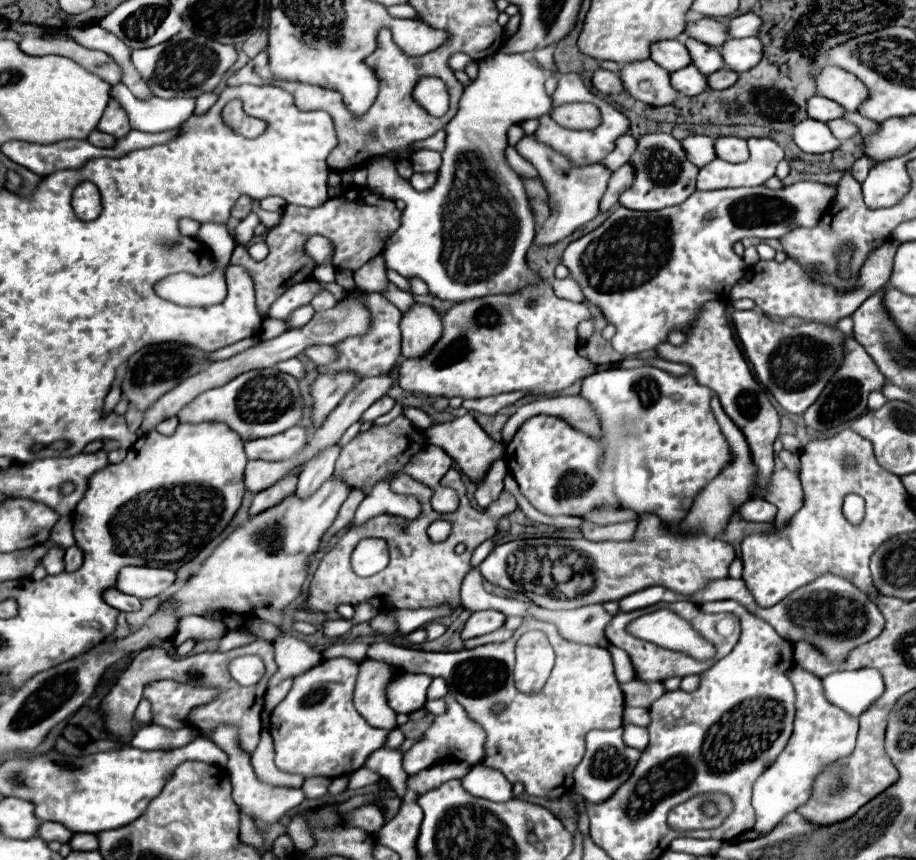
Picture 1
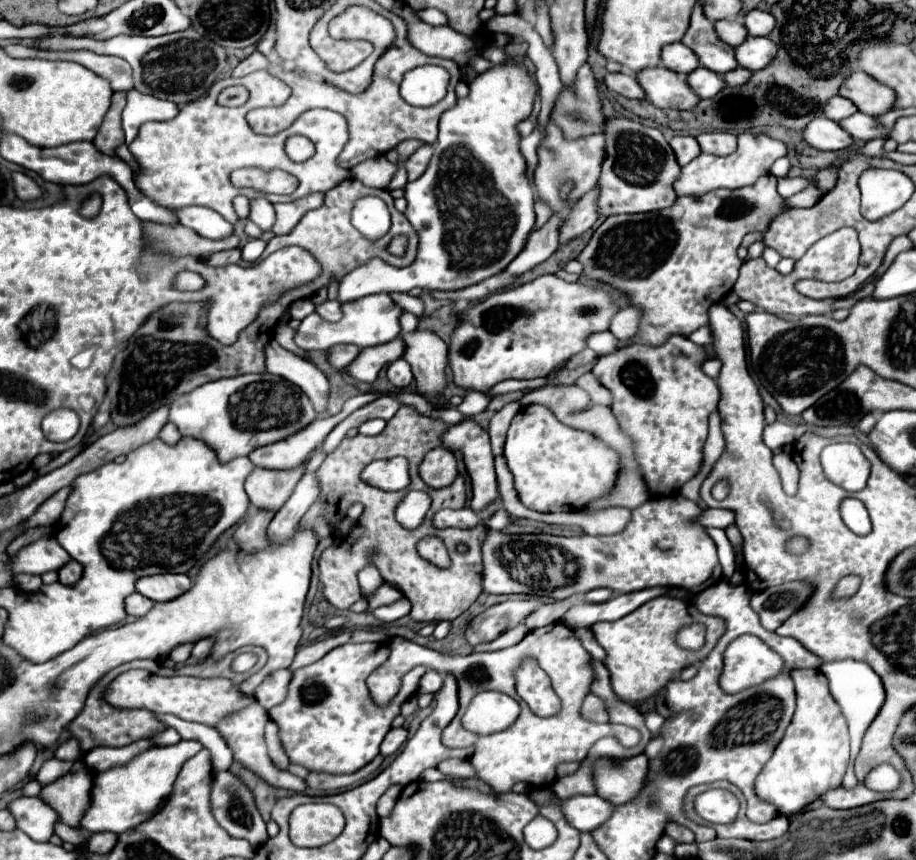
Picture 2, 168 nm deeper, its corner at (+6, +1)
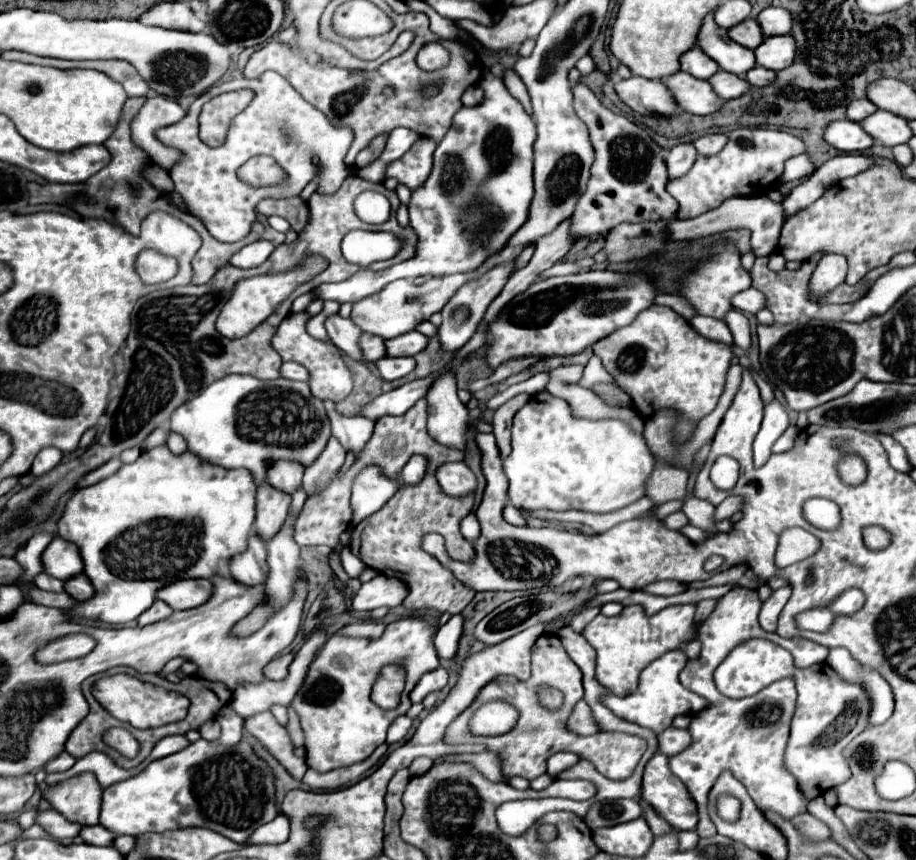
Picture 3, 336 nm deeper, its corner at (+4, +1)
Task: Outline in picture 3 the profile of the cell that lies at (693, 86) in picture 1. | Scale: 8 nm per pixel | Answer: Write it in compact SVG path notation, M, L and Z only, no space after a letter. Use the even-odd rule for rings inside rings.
M718 71L718 75L710 77L710 83L712 83L714 91L724 101L726 99L738 99L738 97L742 97L750 89L750 83L744 77L738 77L738 75L726 73L726 71Z

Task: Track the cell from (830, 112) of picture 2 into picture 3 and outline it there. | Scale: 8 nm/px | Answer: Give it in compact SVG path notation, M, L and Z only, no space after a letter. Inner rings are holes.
M856 99L848 105L846 117L852 119L852 121L862 121L868 115L872 115L874 111L876 111L876 107L874 107L874 103L870 103L870 99Z

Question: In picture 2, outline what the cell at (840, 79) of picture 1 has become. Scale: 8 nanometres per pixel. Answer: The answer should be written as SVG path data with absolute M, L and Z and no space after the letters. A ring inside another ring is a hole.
M862 71L850 73L840 85L838 95L850 99L852 103L856 103L860 113L866 113L872 117L886 113L894 103L894 91L874 81L870 75Z

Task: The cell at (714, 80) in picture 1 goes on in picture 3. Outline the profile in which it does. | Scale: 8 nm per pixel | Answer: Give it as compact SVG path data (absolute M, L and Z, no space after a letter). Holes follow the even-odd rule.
M754 67L746 73L746 79L756 87L764 87L764 85L770 85L776 79L776 71L770 71L770 69L764 69L764 67Z

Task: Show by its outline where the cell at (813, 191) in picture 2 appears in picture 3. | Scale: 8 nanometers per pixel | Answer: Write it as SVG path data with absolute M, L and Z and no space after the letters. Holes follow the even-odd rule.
M750 195L750 197L732 197L724 201L718 209L712 209L704 215L698 215L698 219L672 219L666 227L666 239L670 241L686 241L686 239L696 239L696 237L708 237L722 233L736 227L746 227L752 231L752 251L756 257L770 255L778 247L780 239L780 229L782 229L784 217L782 217L782 205L770 201L766 195Z

